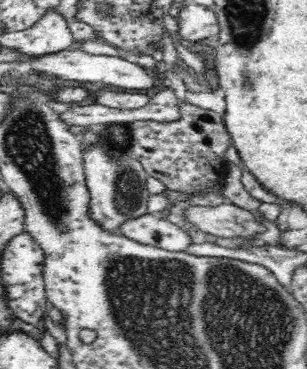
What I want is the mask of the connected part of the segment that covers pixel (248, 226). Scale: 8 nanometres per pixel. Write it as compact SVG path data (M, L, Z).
M228 201L216 206L189 205L181 214L196 228L220 237L254 239L256 233L265 231L261 221L254 219L251 211Z

